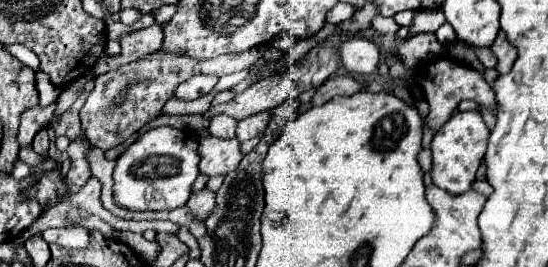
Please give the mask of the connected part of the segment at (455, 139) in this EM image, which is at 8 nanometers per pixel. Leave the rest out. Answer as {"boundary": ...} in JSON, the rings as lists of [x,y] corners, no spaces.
{"boundary":[[[478,111],[454,113],[452,119],[432,139],[432,181],[434,185],[452,195],[470,191],[476,181],[476,171],[486,153],[488,133],[490,129],[486,127]]]}

